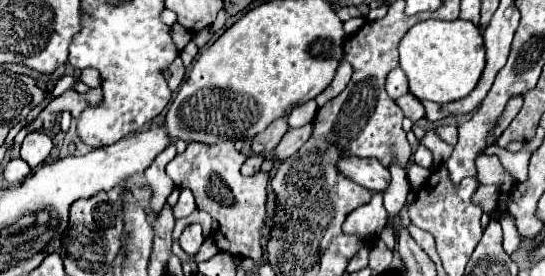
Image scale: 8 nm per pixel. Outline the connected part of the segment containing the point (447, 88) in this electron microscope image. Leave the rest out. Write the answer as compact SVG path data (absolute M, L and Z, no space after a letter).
M427 19L413 25L399 43L401 69L407 73L409 89L419 99L451 103L467 97L485 69L485 47L479 27L471 21Z

